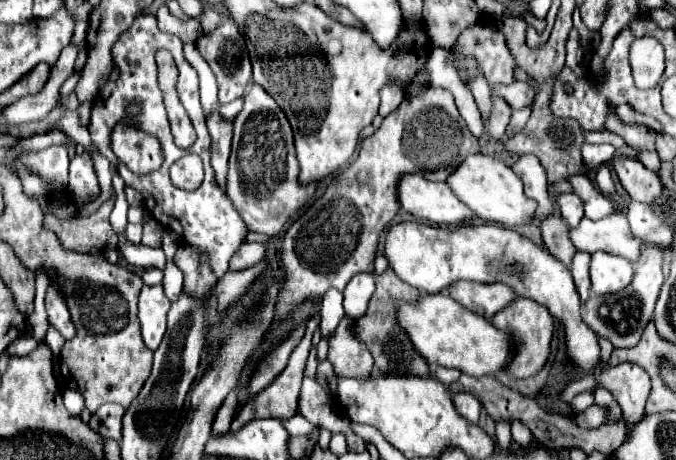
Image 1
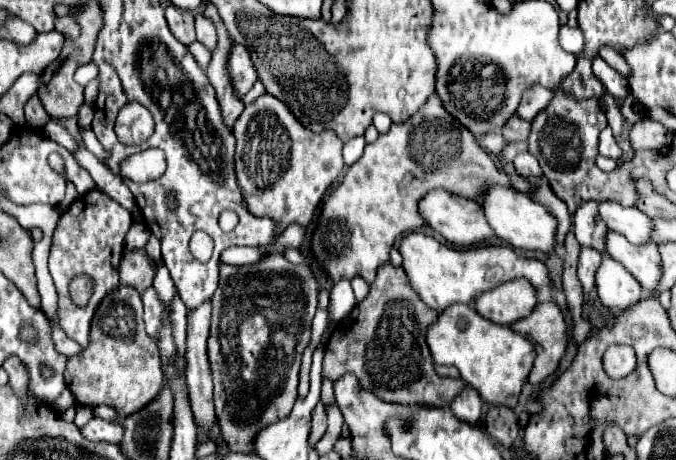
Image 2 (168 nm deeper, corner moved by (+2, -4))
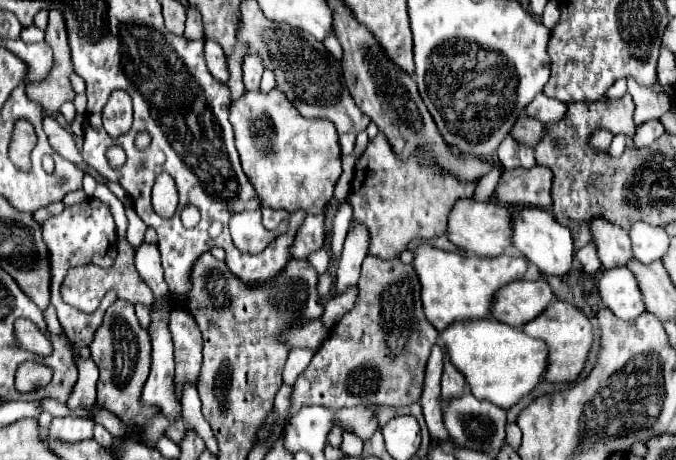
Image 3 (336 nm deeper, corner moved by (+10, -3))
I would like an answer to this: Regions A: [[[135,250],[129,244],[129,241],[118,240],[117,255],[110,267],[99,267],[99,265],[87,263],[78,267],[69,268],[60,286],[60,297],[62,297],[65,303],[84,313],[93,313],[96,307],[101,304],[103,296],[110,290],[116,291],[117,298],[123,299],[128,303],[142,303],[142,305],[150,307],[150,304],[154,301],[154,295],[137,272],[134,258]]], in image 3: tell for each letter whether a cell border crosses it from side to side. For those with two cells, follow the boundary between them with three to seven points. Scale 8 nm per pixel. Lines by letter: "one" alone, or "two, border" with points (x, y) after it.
A: one

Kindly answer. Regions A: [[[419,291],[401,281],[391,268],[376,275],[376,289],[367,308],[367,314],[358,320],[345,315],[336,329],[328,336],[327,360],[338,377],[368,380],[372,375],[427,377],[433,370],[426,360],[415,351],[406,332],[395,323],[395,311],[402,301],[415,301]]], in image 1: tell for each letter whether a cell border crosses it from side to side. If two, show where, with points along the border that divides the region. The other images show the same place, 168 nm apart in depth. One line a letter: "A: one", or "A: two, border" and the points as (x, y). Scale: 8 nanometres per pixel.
A: two, border (354, 321), (353, 326), (356, 336), (364, 343), (367, 351), (372, 356), (375, 373)

